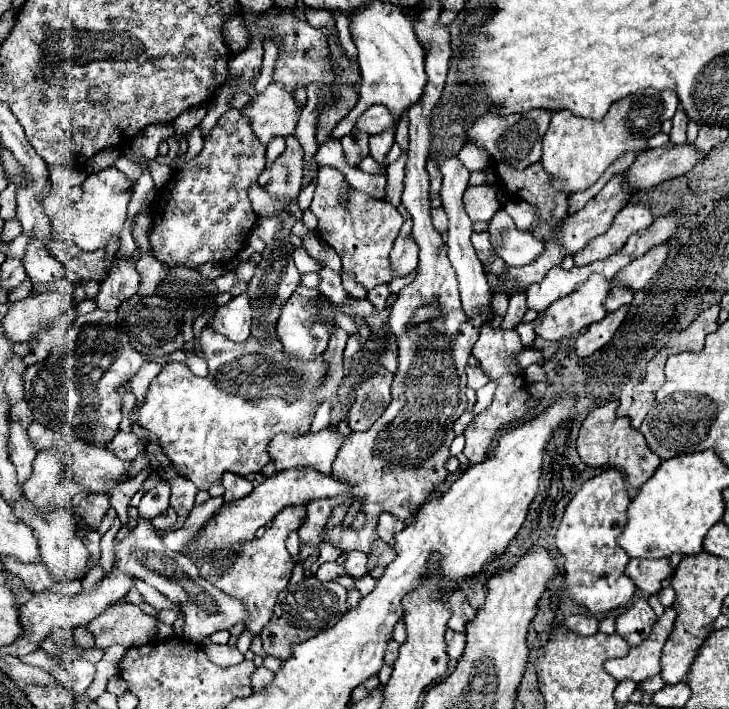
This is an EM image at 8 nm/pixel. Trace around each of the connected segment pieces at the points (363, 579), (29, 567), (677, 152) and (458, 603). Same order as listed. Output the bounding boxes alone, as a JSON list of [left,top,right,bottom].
[[354,574,376,596],[2,556,54,592],[624,144,704,190],[448,589,476,632]]

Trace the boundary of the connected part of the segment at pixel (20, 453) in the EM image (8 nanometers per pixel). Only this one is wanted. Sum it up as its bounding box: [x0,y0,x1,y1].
[8,422,36,484]

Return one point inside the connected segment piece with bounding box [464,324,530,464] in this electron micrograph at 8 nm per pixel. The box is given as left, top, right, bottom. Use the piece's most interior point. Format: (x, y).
(496, 348)

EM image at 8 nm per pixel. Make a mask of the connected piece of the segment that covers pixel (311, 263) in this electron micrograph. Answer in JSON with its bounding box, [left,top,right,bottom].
[292,248,320,274]

